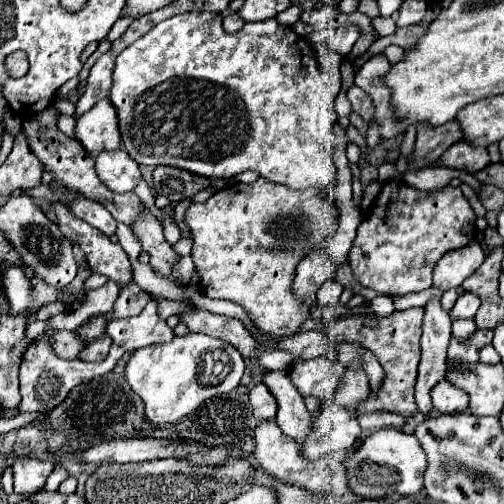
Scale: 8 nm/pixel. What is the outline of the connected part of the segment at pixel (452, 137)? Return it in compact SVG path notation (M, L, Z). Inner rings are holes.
M451 120L449 124L443 124L439 128L429 128L429 124L421 124L417 126L417 142L411 160L419 168L425 168L429 162L437 160L441 152L445 152L445 148L459 140L463 140L463 132L457 120Z

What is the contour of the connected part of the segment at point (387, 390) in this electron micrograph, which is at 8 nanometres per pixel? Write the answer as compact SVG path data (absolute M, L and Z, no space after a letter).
M409 308L403 312L393 312L385 318L369 318L365 314L349 314L345 318L339 318L331 322L325 328L325 334L331 338L331 342L357 342L365 348L369 348L377 360L381 362L385 370L385 380L377 396L369 396L361 406L359 414L363 412L373 412L373 410L387 410L387 412L397 412L401 416L411 416L417 412L415 398L413 398L413 388L415 388L415 378L417 378L417 364L419 364L419 340L421 340L421 320L423 320L423 308Z

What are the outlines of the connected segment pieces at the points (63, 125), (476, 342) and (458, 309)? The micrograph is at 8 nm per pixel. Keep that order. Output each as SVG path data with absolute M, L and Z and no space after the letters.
M61 115L58 118L57 125L59 130L61 130L66 136L74 138L75 137L75 119L70 116Z
M475 330L465 340L459 340L459 338L451 336L449 358L463 360L463 362L477 362L479 360L479 350L483 346L491 344L491 340L493 340L493 332L491 330Z
M465 292L463 296L457 298L455 306L449 310L449 316L451 320L459 320L459 318L473 318L475 312L479 310L479 298Z

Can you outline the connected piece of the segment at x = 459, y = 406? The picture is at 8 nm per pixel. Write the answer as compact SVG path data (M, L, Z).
M441 380L439 384L435 384L435 388L431 390L431 398L433 398L433 408L439 414L465 412L469 404L467 394L447 380Z

